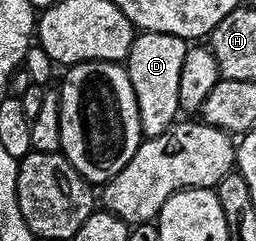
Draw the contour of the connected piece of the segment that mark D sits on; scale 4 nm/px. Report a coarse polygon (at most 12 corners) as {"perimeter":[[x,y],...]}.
{"perimeter":[[136,32],[125,58],[144,138],[180,116],[189,45]]}

